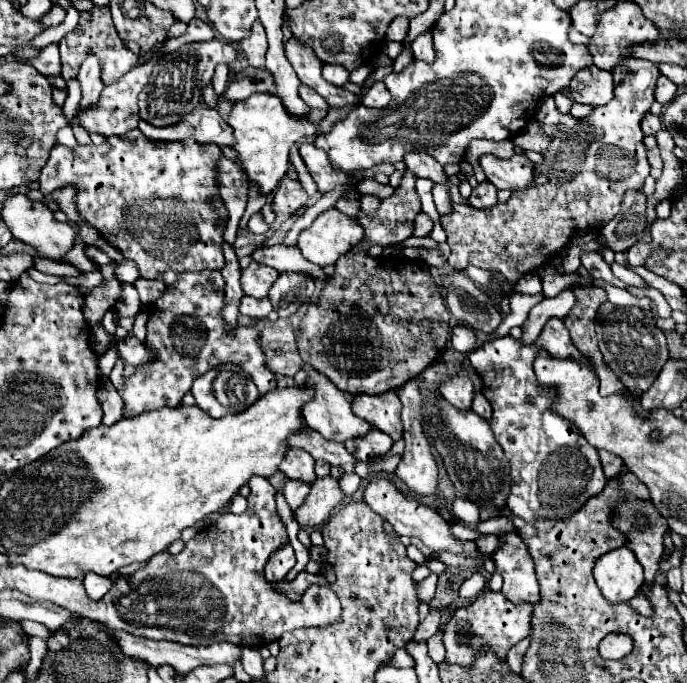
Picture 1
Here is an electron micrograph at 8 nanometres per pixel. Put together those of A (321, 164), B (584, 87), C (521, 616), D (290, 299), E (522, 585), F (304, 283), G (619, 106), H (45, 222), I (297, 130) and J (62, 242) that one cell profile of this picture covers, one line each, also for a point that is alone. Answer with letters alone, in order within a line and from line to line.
A
B
C
D F
E
G
H J
I

